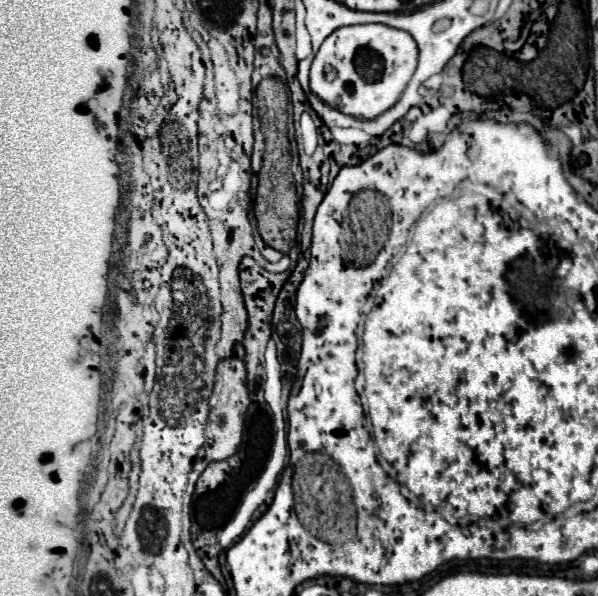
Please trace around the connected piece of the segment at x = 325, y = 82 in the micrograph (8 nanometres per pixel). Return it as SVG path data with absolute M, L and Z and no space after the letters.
M384 24L344 26L332 32L320 46L310 68L310 90L324 104L346 112L346 116L374 120L374 116L390 110L400 100L416 68L416 60L416 42L402 30Z

